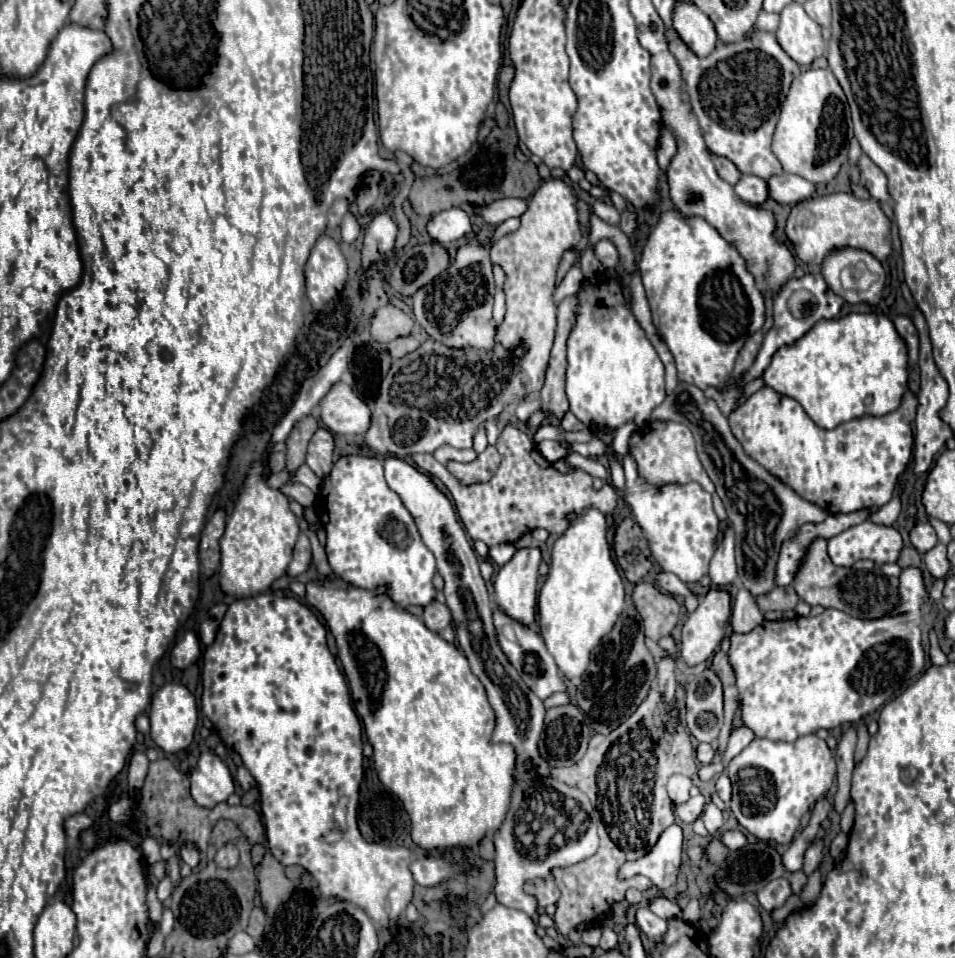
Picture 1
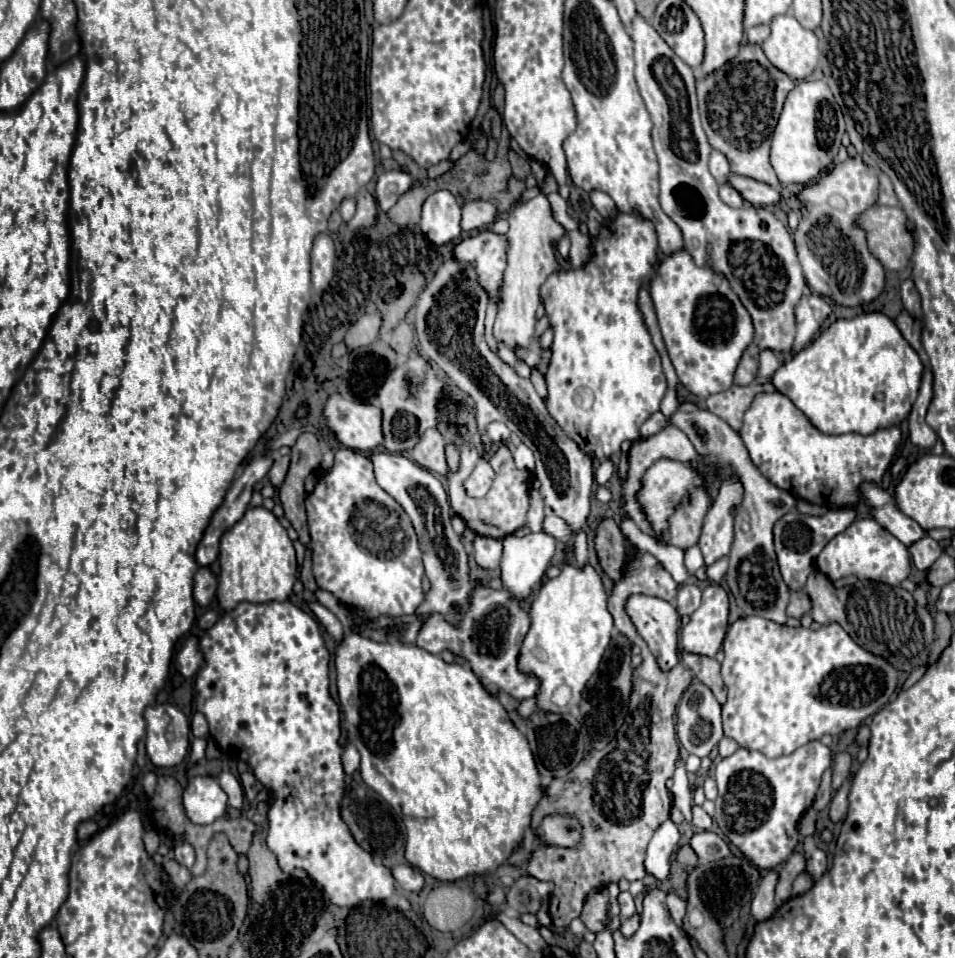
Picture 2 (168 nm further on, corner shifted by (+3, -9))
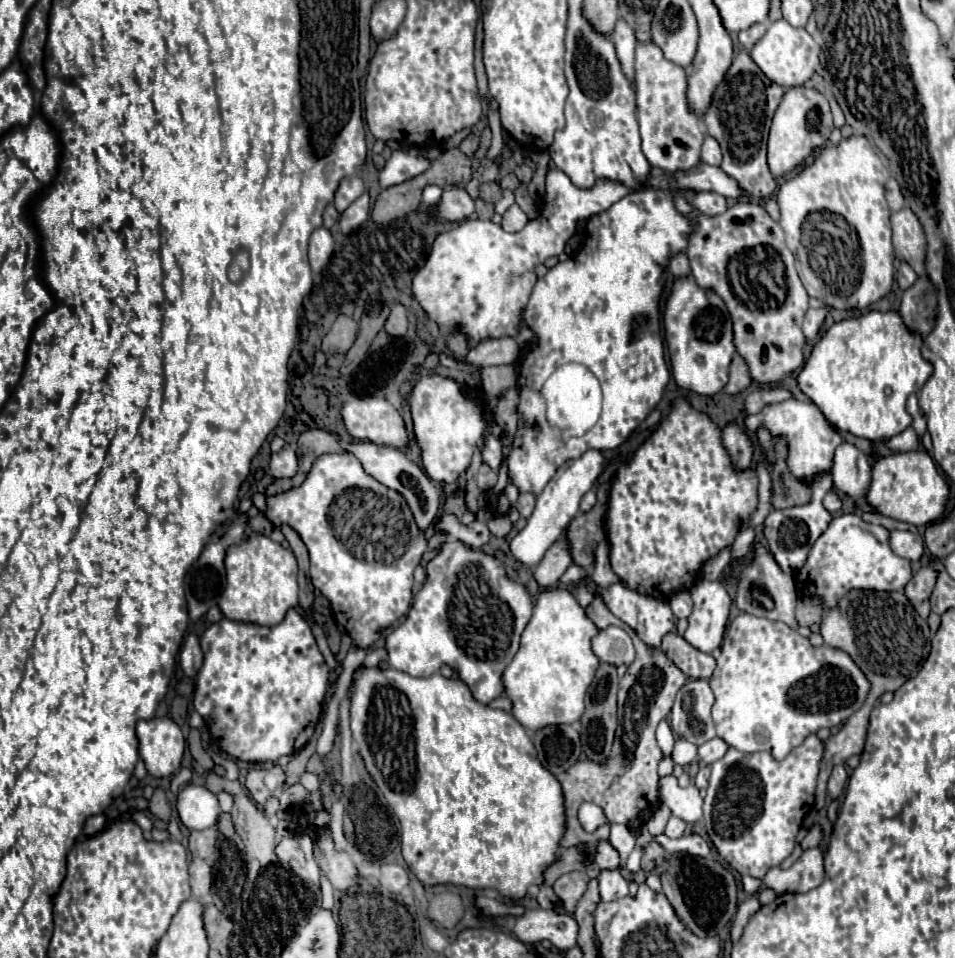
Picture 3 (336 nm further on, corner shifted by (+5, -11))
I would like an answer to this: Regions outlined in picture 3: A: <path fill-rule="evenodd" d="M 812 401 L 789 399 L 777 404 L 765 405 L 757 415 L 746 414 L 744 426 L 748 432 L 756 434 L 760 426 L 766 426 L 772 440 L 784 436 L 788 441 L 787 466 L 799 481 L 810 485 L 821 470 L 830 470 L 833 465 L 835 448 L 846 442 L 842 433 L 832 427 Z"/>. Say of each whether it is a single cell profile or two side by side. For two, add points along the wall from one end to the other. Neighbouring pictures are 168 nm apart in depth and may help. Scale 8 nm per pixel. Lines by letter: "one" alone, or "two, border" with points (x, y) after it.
A: one

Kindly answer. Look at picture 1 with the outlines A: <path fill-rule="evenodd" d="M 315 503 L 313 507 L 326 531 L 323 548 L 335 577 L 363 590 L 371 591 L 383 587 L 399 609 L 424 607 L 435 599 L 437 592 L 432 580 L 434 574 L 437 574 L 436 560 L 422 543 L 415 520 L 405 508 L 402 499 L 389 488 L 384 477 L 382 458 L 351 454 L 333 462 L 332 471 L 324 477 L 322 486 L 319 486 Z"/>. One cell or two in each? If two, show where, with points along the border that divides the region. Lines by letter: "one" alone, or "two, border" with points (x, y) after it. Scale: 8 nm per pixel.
A: one

